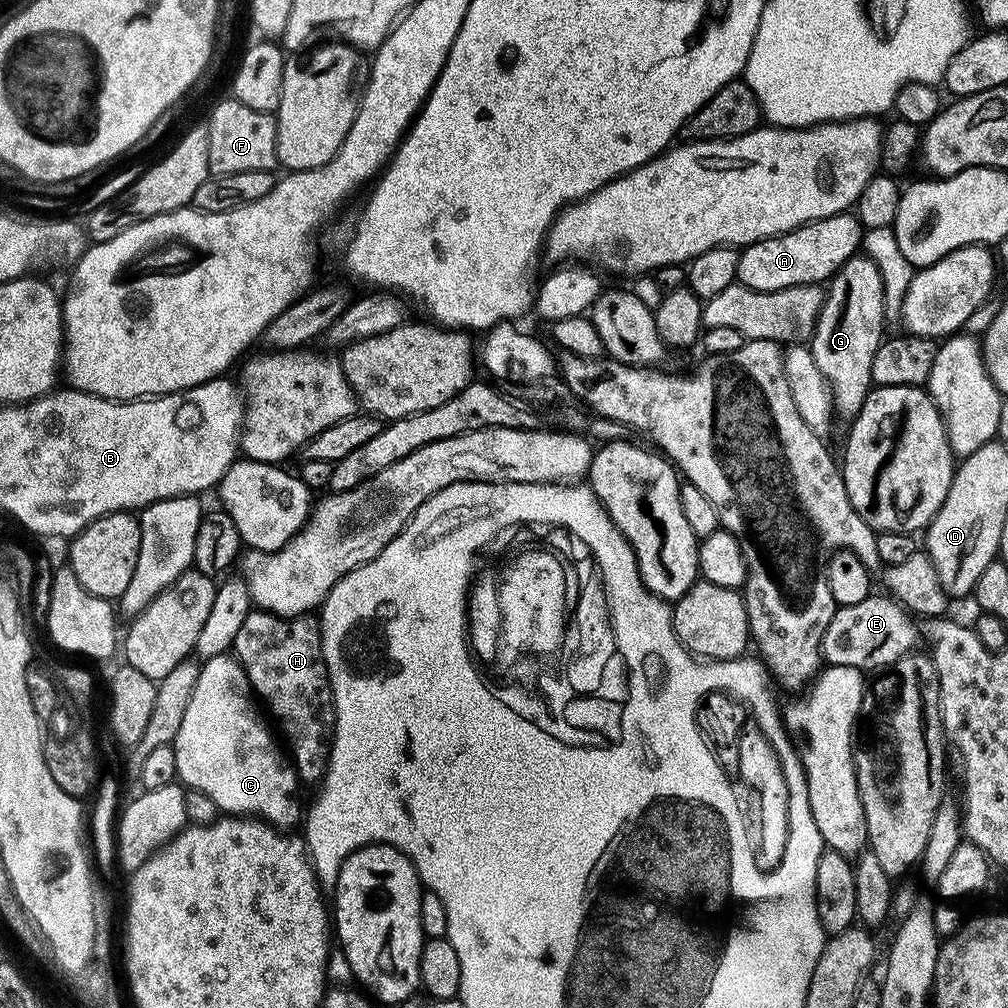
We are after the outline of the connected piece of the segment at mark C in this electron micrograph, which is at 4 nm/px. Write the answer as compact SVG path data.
M225 654L223 656L215 656L209 660L203 661L200 664L200 673L198 674L198 686L194 686L194 694L190 697L190 706L186 706L186 715L182 718L182 726L178 730L178 734L174 738L174 742L171 744L174 750L174 762L176 763L176 775L181 785L187 786L194 791L201 791L206 794L207 797L212 798L217 803L219 811L224 814L231 814L233 816L246 816L249 818L259 818L261 820L267 820L273 828L279 828L281 830L292 830L292 828L301 823L302 820L302 808L300 812L300 791L302 791L302 785L299 776L296 774L296 769L289 757L286 755L285 749L276 745L276 740L272 737L272 732L268 729L269 721L263 720L260 717L261 709L256 709L257 701L254 699L254 693L252 690L252 684L248 680L248 675L243 666L240 665L239 660L235 655Z

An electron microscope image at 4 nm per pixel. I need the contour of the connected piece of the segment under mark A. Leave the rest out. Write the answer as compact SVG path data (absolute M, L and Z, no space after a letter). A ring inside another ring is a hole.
M847 212L816 220L813 224L803 224L781 236L757 240L740 252L736 279L747 288L763 292L773 292L799 284L820 284L829 279L828 268L837 271L857 253L863 241L863 233L864 228L860 221L853 213Z

